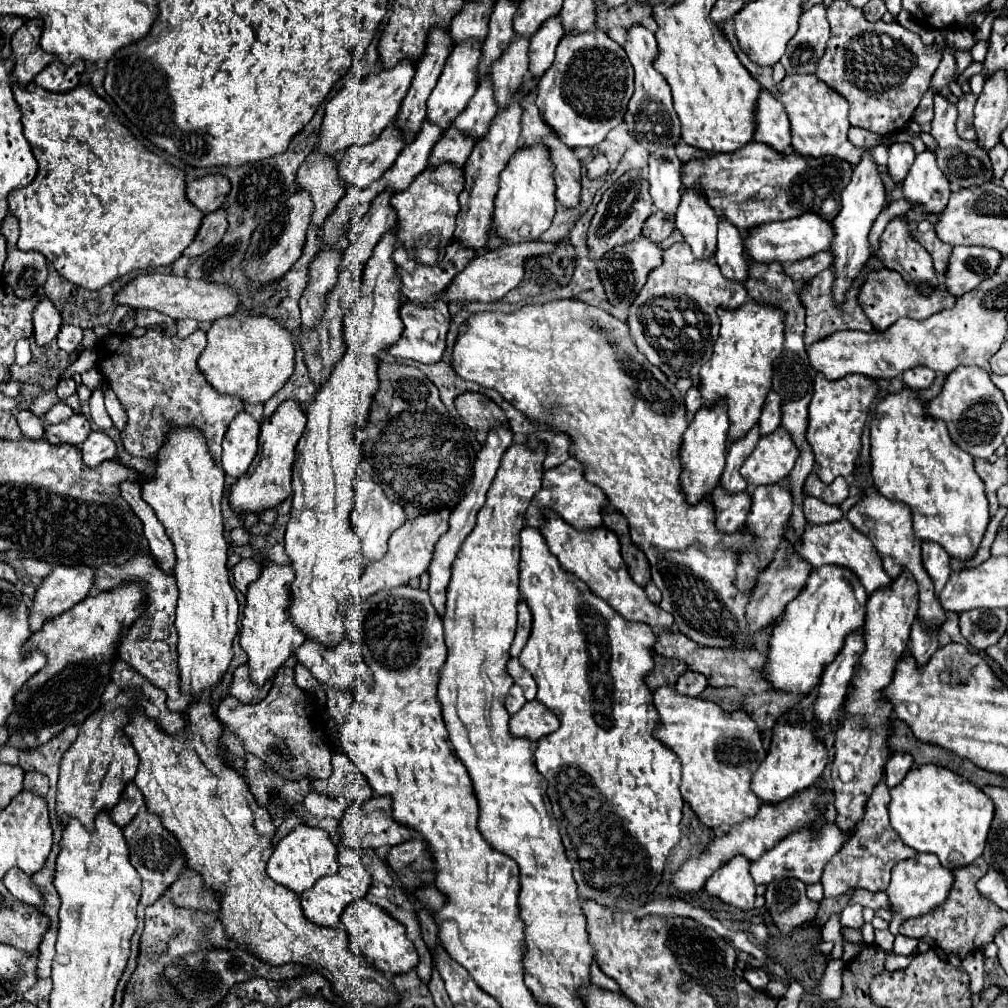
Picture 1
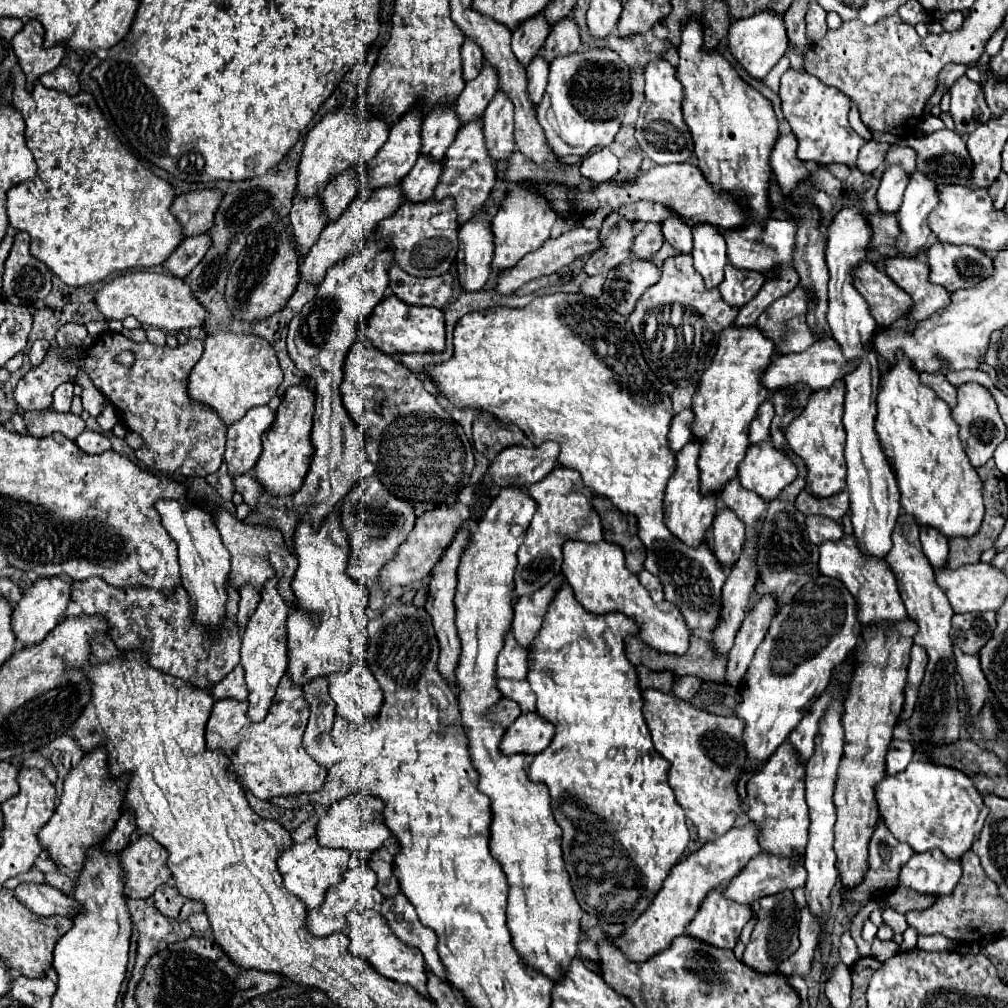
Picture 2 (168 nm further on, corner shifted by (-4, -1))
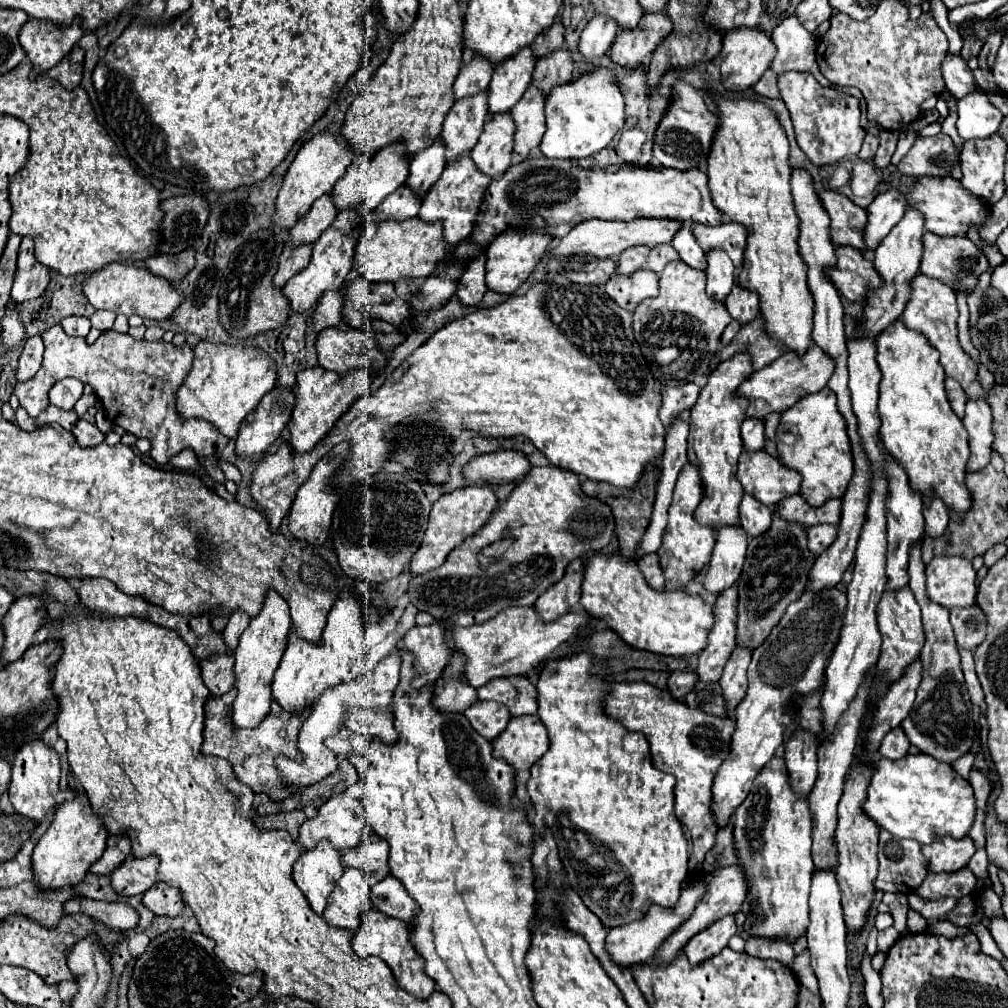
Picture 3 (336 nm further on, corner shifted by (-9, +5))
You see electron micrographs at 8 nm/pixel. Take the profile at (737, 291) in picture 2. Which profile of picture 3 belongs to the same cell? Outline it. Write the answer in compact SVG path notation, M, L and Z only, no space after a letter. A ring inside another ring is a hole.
M735 283L731 293L727 295L725 307L733 319L737 319L741 323L749 323L759 315L759 295L745 291L745 289L741 289L739 283Z

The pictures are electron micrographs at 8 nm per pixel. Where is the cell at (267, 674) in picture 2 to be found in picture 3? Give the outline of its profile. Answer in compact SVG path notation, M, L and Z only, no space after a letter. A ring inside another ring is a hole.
M269 591L265 597L265 605L259 611L257 617L249 617L243 609L237 609L225 631L225 643L235 649L235 677L237 677L237 699L233 703L233 723L235 727L257 727L267 713L271 711L271 683L273 683L273 675L281 663L281 657L285 653L287 647L287 635L291 629L291 615L289 615L289 605L285 603L285 599L277 593L277 591ZM251 621L251 623L249 623ZM249 625L249 627L247 627ZM243 633L243 635L241 635ZM241 637L241 639L239 639ZM239 641L239 645L237 645Z

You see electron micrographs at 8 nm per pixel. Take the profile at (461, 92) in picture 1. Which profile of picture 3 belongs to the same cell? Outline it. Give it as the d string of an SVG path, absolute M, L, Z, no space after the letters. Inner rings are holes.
M435 137L433 145L429 145L427 149L419 151L413 159L411 159L411 167L409 167L409 179L405 181L407 185L411 185L411 189L415 189L419 195L427 193L427 189L431 189L431 185L441 177L443 169L445 169L445 145L441 137Z

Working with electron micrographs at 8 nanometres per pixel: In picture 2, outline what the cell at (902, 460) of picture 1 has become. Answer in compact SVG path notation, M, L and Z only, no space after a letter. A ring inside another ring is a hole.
M898 357L892 369L880 379L876 431L882 449L894 467L902 507L914 515L918 525L930 525L920 527L924 555L934 569L942 569L948 557L948 539L970 537L982 523L982 481L962 449L958 425L950 415L950 407L930 387L922 385L910 359Z

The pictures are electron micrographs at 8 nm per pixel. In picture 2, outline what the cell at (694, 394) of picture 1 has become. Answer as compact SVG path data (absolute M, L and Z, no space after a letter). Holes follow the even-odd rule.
M690 409L674 415L672 423L670 423L670 433L668 433L668 445L672 453L678 453L692 437L690 437L690 423L692 423L694 415Z

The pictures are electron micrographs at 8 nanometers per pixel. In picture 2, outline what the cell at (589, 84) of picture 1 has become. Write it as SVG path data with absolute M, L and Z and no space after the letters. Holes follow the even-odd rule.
M582 49L550 63L548 87L536 109L536 117L554 155L584 157L590 149L608 147L614 141L628 101L630 73L622 59L610 49Z

